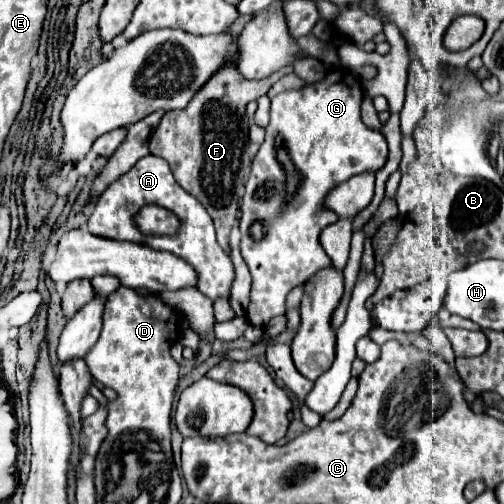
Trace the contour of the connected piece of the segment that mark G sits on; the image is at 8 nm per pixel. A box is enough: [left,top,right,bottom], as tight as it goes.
[240,70,386,328]

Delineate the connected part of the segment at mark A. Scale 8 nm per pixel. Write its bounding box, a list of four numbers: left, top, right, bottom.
[88,154,236,300]

